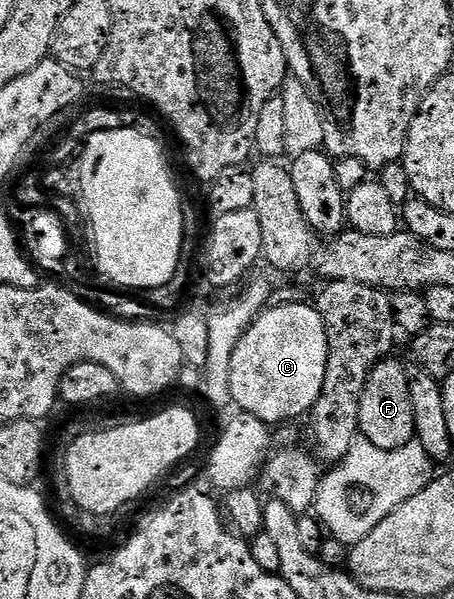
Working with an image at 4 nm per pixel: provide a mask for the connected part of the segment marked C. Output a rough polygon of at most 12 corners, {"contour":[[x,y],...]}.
{"contour":[[270,305],[231,356],[232,405],[312,411],[327,372],[316,305]]}

